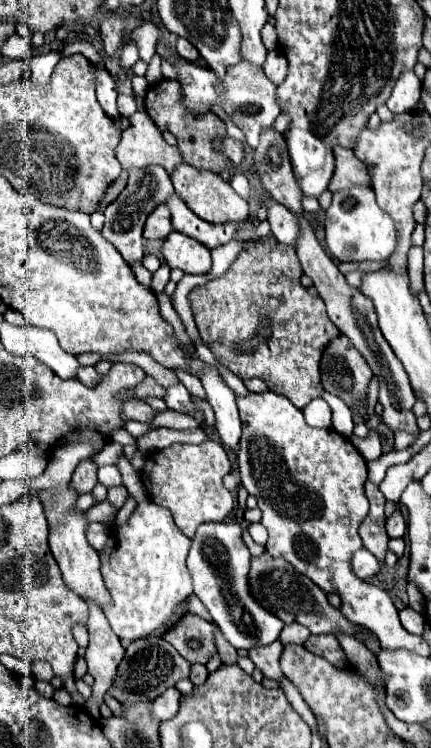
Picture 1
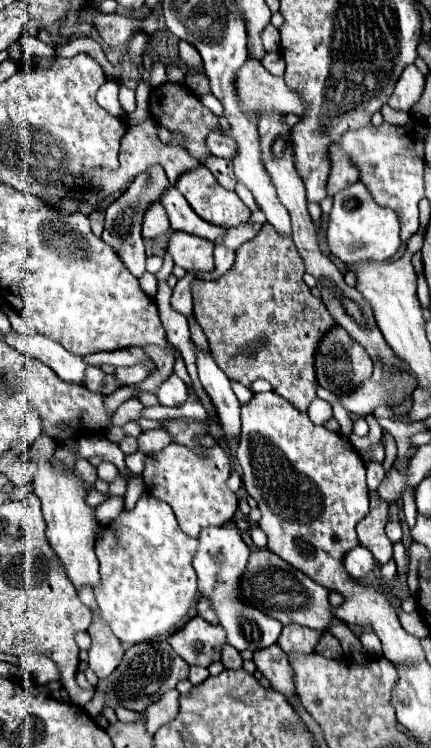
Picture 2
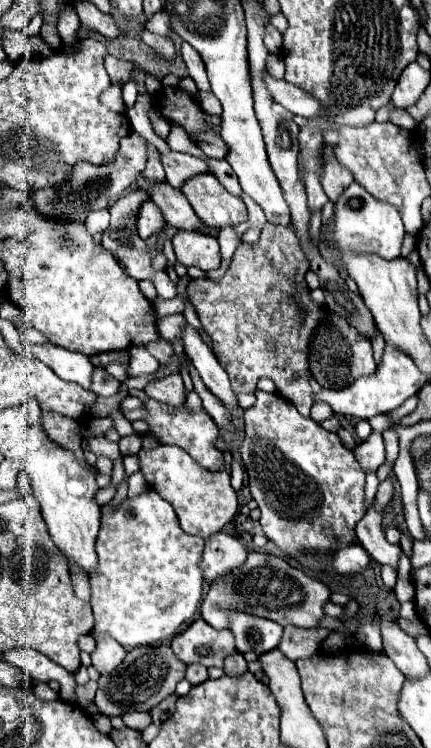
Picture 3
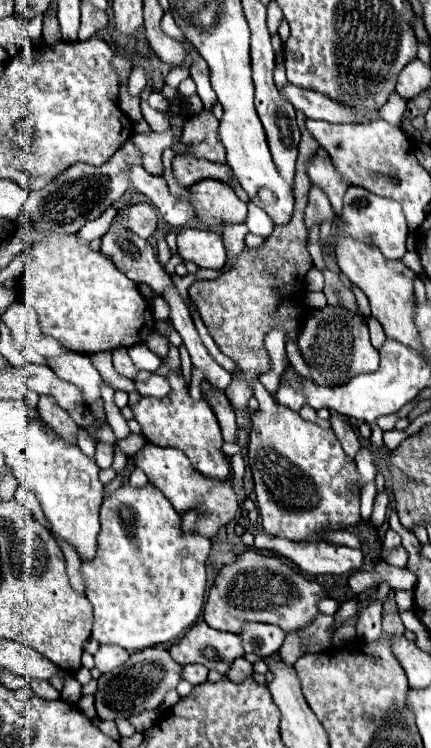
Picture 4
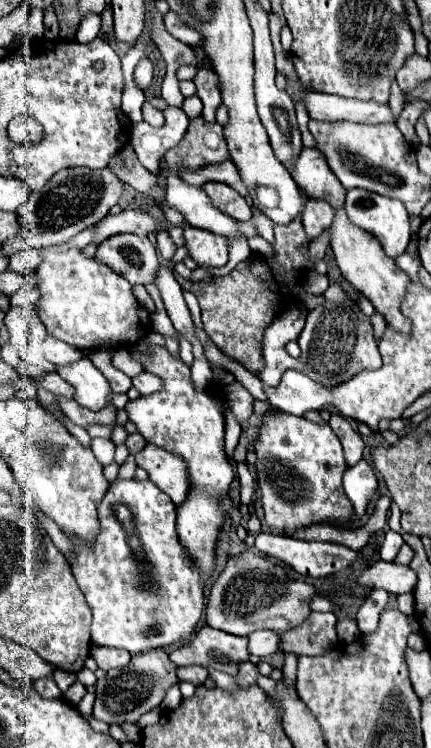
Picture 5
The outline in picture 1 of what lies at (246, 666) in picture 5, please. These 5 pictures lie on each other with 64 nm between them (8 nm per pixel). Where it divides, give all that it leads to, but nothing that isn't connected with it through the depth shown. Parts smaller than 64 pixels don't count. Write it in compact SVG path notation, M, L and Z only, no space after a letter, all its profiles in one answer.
M222 632L216 634L216 646L218 646L220 660L222 660L224 664L236 664L236 660L238 660L238 652L236 652L236 648L232 648L232 644L228 644L228 642L224 640Z

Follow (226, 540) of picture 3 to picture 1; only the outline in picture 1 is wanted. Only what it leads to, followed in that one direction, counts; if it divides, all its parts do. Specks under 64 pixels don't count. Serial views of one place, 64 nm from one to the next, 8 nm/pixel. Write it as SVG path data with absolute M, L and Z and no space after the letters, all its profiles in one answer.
M236 522L222 524L202 524L192 538L192 548L188 554L188 570L194 580L194 594L210 610L214 624L222 630L224 638L234 648L254 648L260 644L272 644L278 640L284 622L274 614L266 612L252 600L248 592L248 570L250 552L242 540L242 526Z

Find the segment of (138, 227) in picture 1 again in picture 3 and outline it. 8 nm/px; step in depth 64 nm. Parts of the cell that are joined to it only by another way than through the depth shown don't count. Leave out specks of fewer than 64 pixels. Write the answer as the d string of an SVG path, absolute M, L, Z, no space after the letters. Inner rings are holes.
M148 144L148 162L144 168L144 176L148 176L150 180L164 180L164 166L158 156L160 152L156 150L156 146ZM118 200L114 206L110 206L110 214L112 214L112 220L110 220L110 226L108 230L102 234L102 246L114 254L114 258L120 262L122 268L128 270L128 274L134 278L134 280L152 280L152 284L156 286L156 292L160 298L174 298L176 296L176 286L174 282L168 278L168 274L164 270L156 270L152 266L152 258L150 258L150 252L148 252L148 246L146 242L138 236L136 232L136 208L140 206L142 202L124 202L124 200Z

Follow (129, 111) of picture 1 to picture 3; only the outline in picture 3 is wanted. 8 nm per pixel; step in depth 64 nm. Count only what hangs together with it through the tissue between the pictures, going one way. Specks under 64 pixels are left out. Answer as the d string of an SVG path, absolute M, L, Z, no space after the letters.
M136 80L126 82L126 84L122 86L122 96L124 96L124 104L132 108L134 102L136 102L136 98L138 98L138 82L136 82Z

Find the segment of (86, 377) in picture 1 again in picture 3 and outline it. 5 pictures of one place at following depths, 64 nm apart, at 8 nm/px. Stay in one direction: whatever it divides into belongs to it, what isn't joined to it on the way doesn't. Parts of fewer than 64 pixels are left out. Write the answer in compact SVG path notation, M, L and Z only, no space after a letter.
M96 368L94 372L94 384L92 384L92 391L98 396L110 397L118 392L121 382L110 376L106 370Z

